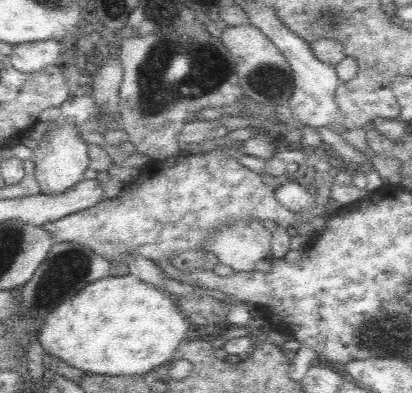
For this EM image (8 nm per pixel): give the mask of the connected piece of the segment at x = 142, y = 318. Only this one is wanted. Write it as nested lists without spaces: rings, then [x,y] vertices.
[[[112,274],[106,279],[90,283],[78,295],[66,299],[52,309],[41,321],[38,339],[46,354],[60,357],[68,365],[86,373],[107,376],[145,374],[146,371],[167,362],[178,345],[192,335],[193,327],[185,315],[178,311],[179,306],[174,303],[175,297],[170,295],[165,290],[138,281],[132,274]]]

